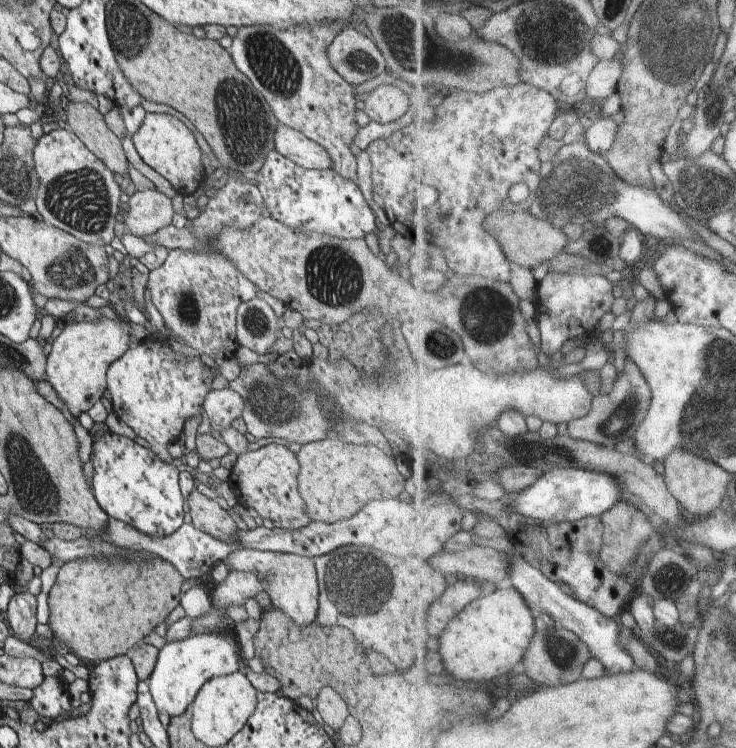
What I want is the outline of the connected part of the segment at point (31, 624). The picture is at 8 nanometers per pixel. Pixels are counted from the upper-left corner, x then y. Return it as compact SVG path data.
M14 593L4 617L14 636L30 642L37 626L37 598L30 593Z

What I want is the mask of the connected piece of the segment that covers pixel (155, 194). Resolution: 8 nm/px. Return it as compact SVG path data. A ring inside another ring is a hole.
M145 189L124 198L120 221L132 235L146 238L173 224L174 214L170 197L157 189Z

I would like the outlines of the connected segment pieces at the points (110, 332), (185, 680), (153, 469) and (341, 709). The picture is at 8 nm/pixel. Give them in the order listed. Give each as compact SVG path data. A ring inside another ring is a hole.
M102 316L100 321L74 321L62 324L62 334L50 341L52 352L45 363L48 381L74 421L99 402L107 388L107 369L129 348L131 323L116 322Z
M233 627L231 629L224 633L190 635L185 640L167 643L159 650L153 672L146 680L158 712L166 713L171 718L182 715L209 679L243 669L244 661L240 647L237 646L238 638Z
M110 431L93 442L91 462L94 466L91 490L109 518L124 522L138 533L159 538L173 534L184 525L184 499L174 464L159 460L151 449Z
M328 686L318 692L314 708L318 710L322 722L336 732L344 725L344 720L350 715L344 698Z

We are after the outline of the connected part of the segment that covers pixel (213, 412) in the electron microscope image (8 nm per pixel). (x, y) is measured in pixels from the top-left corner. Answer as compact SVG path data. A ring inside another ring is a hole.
M230 388L211 389L201 405L211 425L218 430L227 429L233 420L243 414L244 400Z

